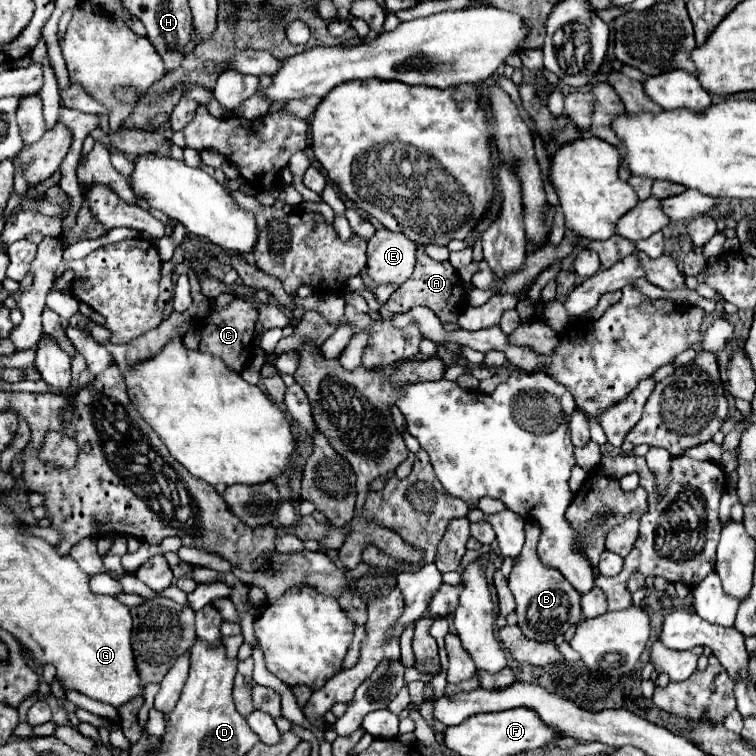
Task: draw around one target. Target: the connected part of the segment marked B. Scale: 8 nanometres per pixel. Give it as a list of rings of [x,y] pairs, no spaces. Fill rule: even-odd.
[[[528,520],[526,522],[526,544],[520,552],[520,558],[514,560],[514,568],[508,578],[508,586],[516,600],[516,614],[518,614],[518,626],[524,632],[526,638],[536,642],[554,640],[558,632],[566,628],[566,624],[572,622],[570,612],[580,612],[580,594],[568,584],[564,574],[560,574],[554,568],[548,568],[540,562],[536,554],[536,544],[540,538],[540,524]]]

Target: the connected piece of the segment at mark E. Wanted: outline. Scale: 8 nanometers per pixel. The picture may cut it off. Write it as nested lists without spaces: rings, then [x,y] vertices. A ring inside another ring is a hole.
[[[382,228],[376,230],[375,235],[368,241],[367,245],[367,266],[370,278],[376,284],[402,284],[404,280],[408,280],[408,276],[414,270],[414,260],[416,260],[416,242],[410,242],[401,232],[394,232]]]

